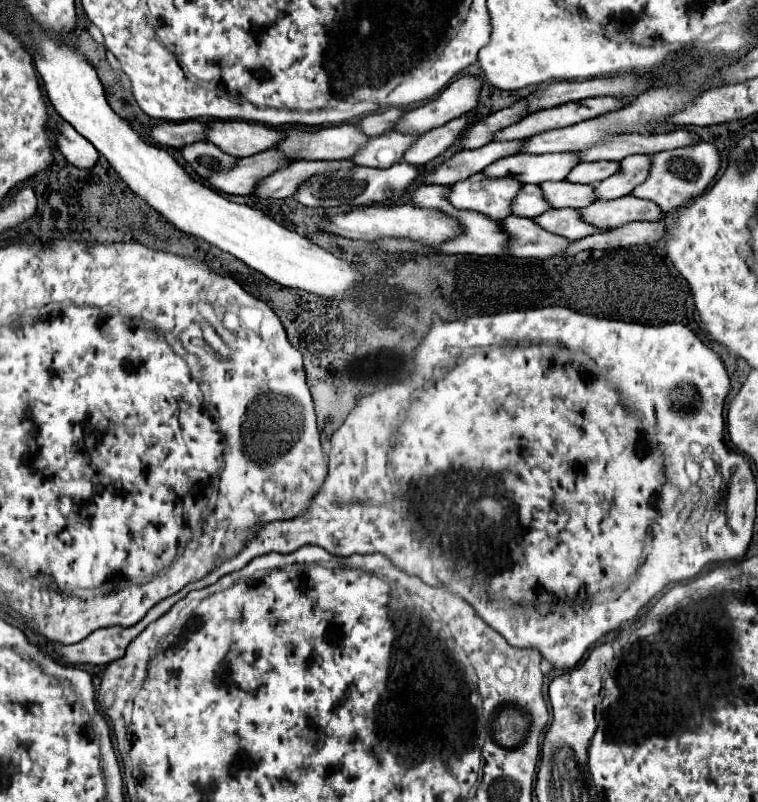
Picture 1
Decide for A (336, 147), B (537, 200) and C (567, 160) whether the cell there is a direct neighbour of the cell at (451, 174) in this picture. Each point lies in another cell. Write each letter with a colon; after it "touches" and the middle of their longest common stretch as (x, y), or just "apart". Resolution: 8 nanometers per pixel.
A: apart
B: apart
C: touches (501, 158)

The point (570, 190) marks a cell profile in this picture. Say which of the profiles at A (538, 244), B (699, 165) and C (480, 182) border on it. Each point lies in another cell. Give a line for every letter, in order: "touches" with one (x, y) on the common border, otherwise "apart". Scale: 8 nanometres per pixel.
A: apart
B: apart
C: apart

